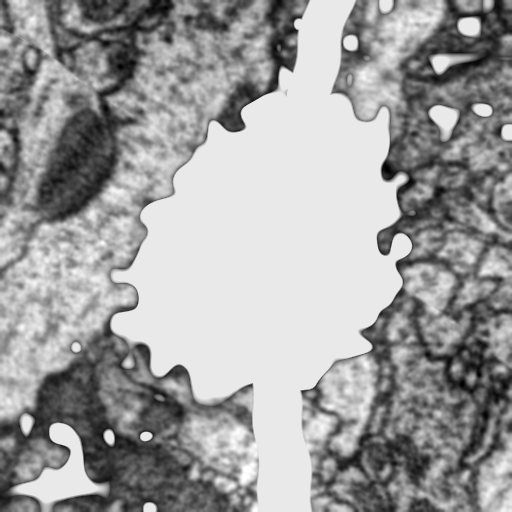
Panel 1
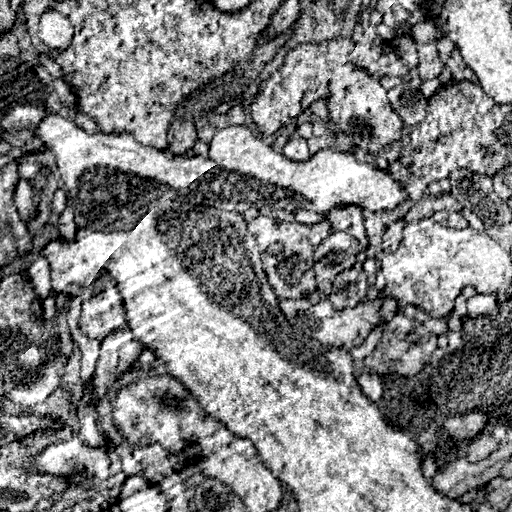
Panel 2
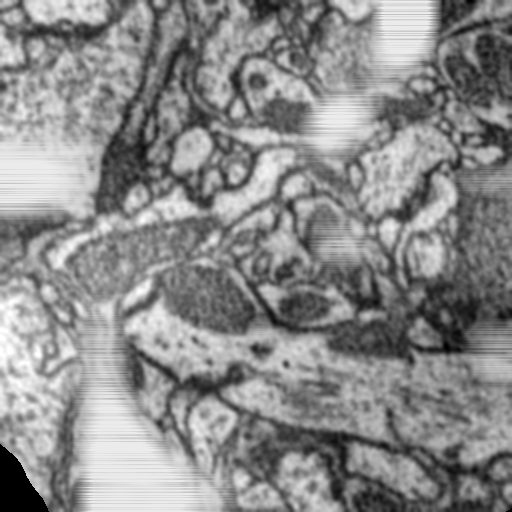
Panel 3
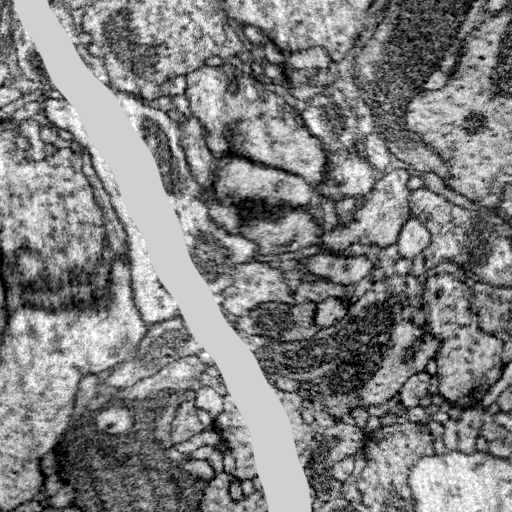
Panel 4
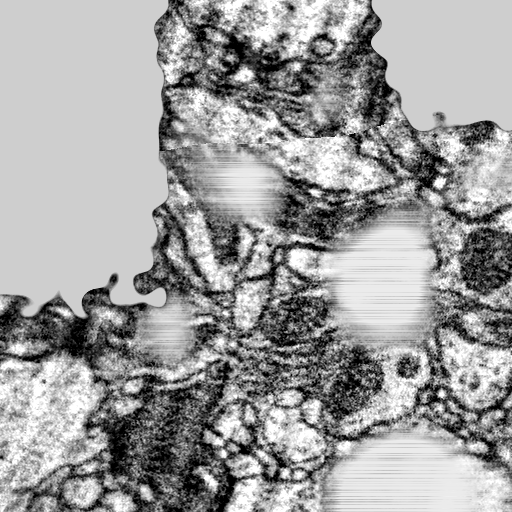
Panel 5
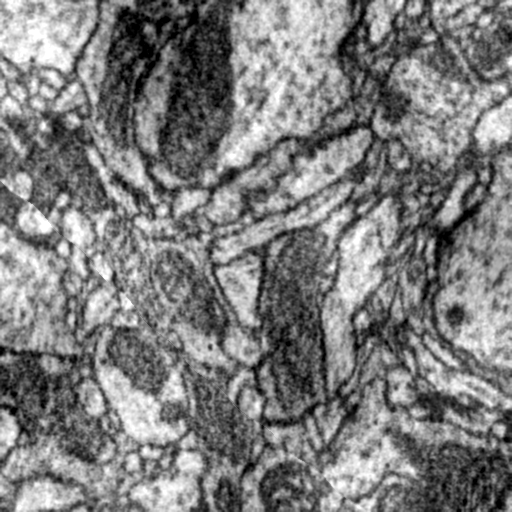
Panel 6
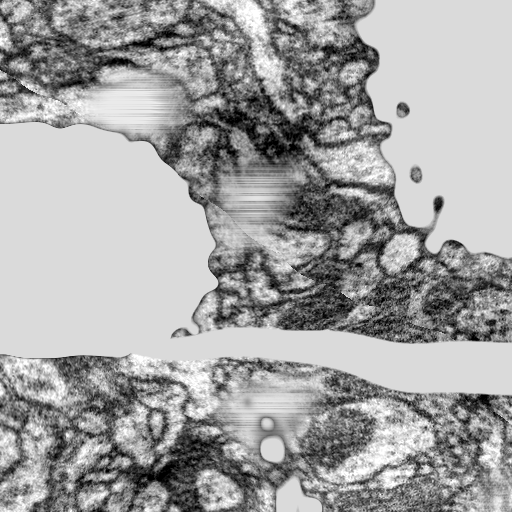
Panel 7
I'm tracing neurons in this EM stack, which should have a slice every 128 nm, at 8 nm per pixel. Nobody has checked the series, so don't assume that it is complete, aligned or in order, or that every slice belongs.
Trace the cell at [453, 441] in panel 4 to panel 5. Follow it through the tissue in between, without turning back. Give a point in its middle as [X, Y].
[478, 447]

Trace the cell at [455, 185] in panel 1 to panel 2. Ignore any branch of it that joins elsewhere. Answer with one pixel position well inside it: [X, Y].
[183, 135]

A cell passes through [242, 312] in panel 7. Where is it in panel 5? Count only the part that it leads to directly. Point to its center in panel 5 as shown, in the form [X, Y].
[176, 250]

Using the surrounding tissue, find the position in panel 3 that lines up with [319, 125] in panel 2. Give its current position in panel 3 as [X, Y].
[239, 132]

